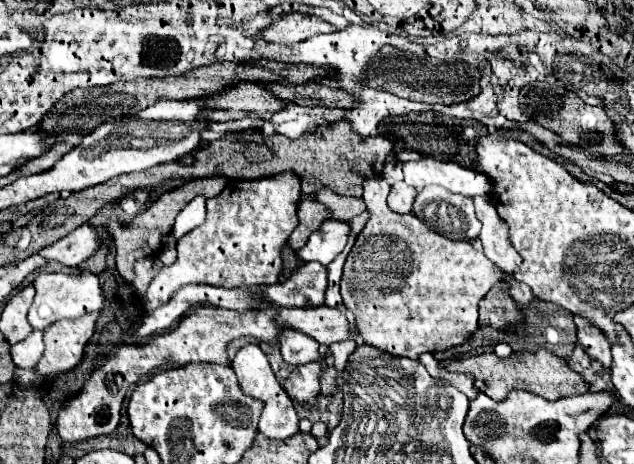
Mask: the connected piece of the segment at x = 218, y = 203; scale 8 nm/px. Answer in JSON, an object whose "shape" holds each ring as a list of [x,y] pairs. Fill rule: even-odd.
{"shape":[[[292,172],[258,178],[258,180],[232,180],[220,196],[206,200],[208,214],[204,224],[190,230],[178,240],[176,246],[178,258],[172,266],[164,266],[156,274],[146,296],[142,298],[144,308],[154,310],[168,304],[172,294],[188,284],[210,284],[222,288],[252,288],[262,284],[276,284],[282,270],[282,258],[280,258],[282,244],[290,238],[290,234],[298,224],[296,216],[298,204],[300,204],[300,178]]]}

